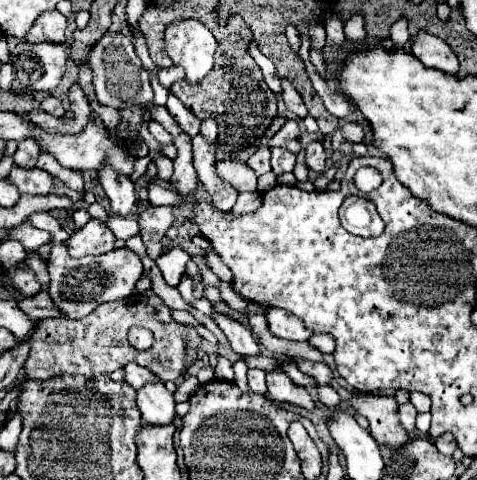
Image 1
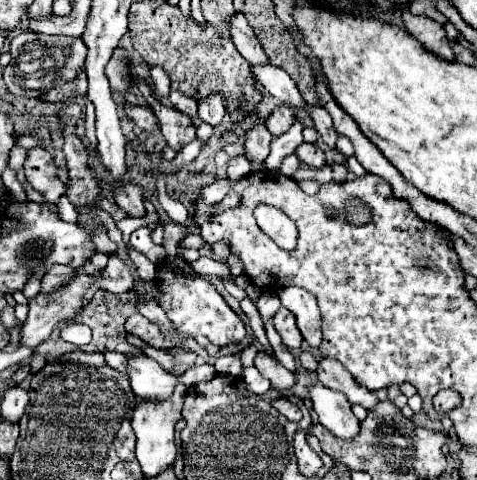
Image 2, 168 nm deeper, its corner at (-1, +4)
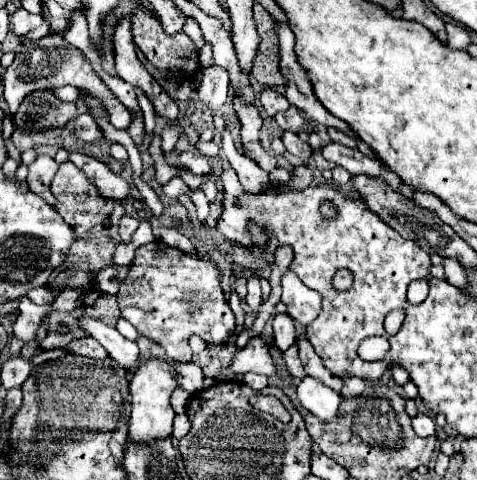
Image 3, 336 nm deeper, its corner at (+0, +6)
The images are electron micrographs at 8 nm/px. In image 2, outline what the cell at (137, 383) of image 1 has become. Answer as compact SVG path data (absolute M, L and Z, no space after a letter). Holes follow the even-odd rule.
M104 351L102 353L104 355L104 359L106 359L106 363L110 365L110 367L114 367L116 371L126 371L126 357L122 355L122 353L116 353L116 351Z

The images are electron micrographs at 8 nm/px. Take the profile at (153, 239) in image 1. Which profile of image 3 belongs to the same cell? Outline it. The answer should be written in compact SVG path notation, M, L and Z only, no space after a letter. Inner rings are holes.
M75 151L69 153L69 161L73 161L93 181L93 185L97 185L103 197L113 199L113 201L127 201L131 193L131 183L123 179L121 175L115 175L105 163L93 157L87 157L83 153L75 153Z

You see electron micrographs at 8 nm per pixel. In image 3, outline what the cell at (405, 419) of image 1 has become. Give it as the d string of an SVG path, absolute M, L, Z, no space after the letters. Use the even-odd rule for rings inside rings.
M419 413L412 419L412 426L419 437L425 438L435 435L436 433L434 421L423 413Z

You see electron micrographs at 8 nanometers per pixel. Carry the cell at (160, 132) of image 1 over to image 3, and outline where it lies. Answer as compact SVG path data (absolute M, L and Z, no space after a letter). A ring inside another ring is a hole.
M45 35L37 41L21 41L21 47L19 47L19 53L15 55L15 61L7 67L7 73L5 73L5 101L7 105L11 105L11 111L13 111L13 105L21 105L21 101L33 93L33 91L39 91L39 89L55 89L55 87L65 87L65 85L73 85L77 89L83 89L87 91L89 95L97 97L107 113L109 113L109 121L115 129L127 129L129 123L131 123L131 111L111 93L111 89L101 81L101 77L91 69L91 63L89 59L85 57L85 53L77 47L73 47L69 41L63 39L63 35Z

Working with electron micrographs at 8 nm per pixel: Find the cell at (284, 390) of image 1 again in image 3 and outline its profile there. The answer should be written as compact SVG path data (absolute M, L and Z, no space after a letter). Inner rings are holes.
M261 337L249 339L243 351L239 351L229 367L223 367L217 377L237 377L241 373L259 373L265 377L277 375L277 365L271 359L269 345Z

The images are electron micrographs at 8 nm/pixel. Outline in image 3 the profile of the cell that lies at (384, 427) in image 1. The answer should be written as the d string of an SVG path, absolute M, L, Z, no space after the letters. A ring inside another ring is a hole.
M301 335L301 337L297 339L297 347L299 347L299 357L301 357L301 361L303 361L303 367L305 367L307 375L319 379L321 383L325 383L327 387L331 387L331 389L335 389L335 391L341 391L343 381L337 379L337 377L333 377L333 375L325 369L321 357L319 357L319 355L315 353L315 349L309 345L307 337Z

